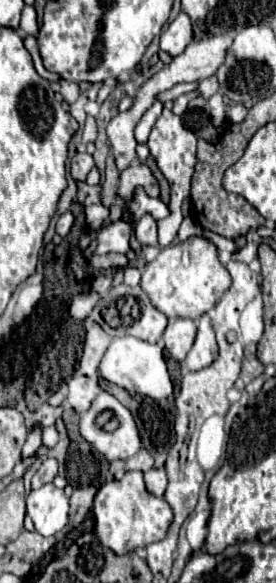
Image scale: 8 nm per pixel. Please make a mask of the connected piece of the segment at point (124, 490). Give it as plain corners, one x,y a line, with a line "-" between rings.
128,471
122,479
104,483
94,497
94,517
96,517
96,535
98,541
112,549
116,555
130,553
138,547
146,547
166,537
172,523
172,509
166,499
148,493
144,487
142,471

